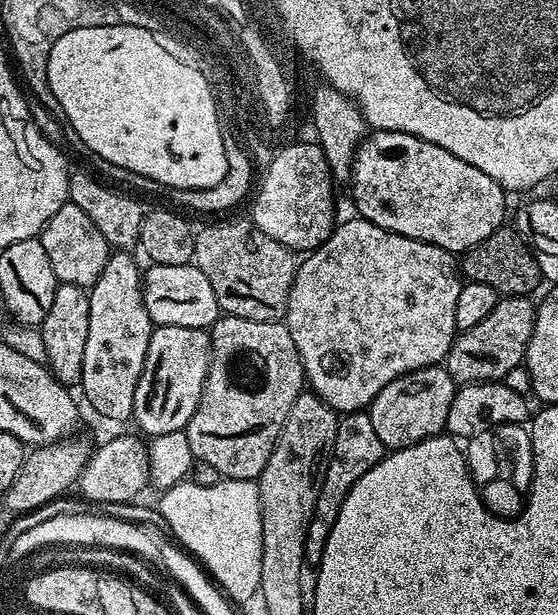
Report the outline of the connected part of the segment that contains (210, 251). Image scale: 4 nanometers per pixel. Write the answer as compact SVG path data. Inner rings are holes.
M223 218L220 224L211 224L208 228L203 228L194 233L195 235L195 256L194 265L201 270L201 274L205 274L205 278L209 278L209 286L213 286L213 294L219 303L220 313L236 316L237 318L249 318L250 320L274 320L282 321L287 314L287 303L289 302L289 290L293 286L293 278L295 277L295 269L297 267L296 253L291 249L281 246L281 242L277 242L273 238L269 238L269 234L265 234L258 226L251 223L250 219L243 220L227 220L231 218Z

